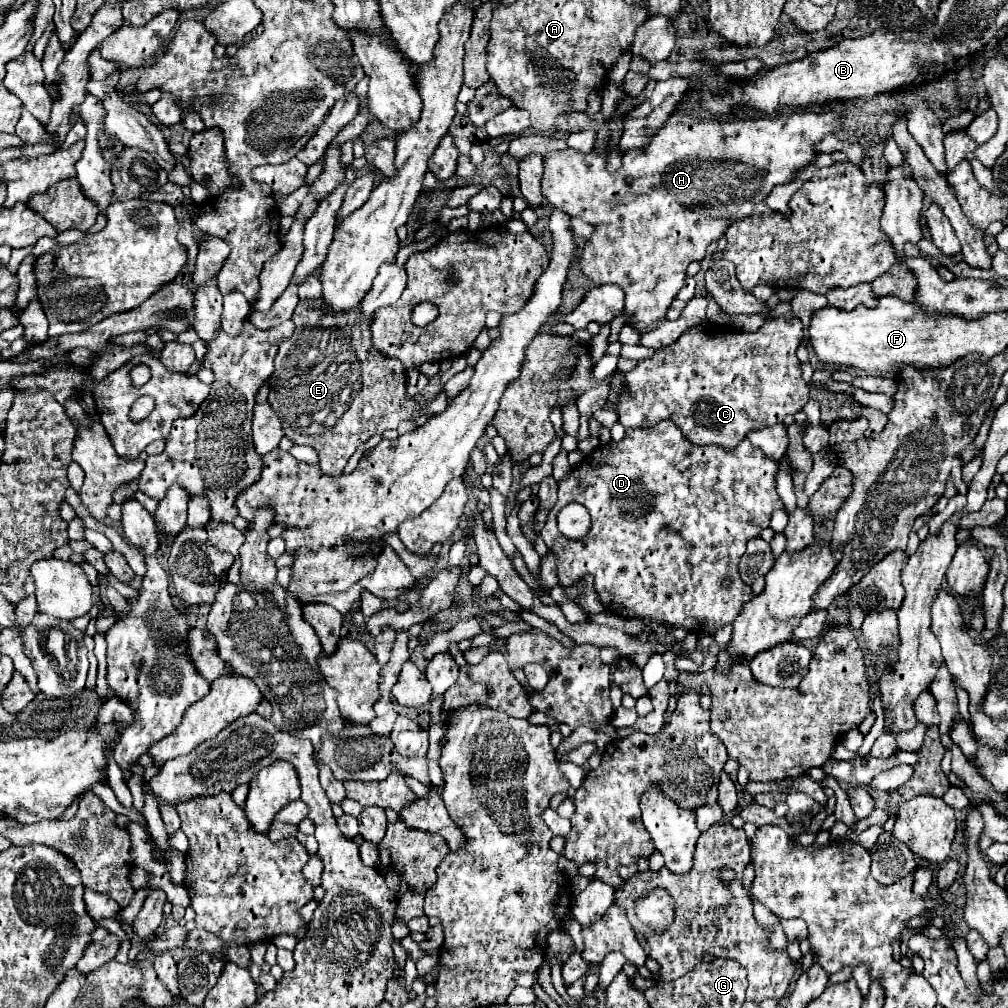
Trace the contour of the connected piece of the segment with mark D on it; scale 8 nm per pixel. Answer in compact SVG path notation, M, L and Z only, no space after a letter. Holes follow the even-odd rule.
M660 421L648 429L628 429L626 437L622 441L600 445L598 449L594 449L594 453L586 455L584 461L576 469L572 469L572 473L568 477L564 477L558 483L558 503L582 501L582 505L592 515L592 529L588 531L588 535L584 539L554 541L552 549L558 555L556 565L558 565L560 585L572 585L574 581L578 581L582 577L592 575L598 599L608 613L616 613L622 619L652 619L652 621L664 623L666 627L684 627L694 633L714 635L720 627L728 625L740 613L740 607L744 601L754 597L750 587L740 579L738 559L746 549L746 541L752 537L758 537L760 531L770 525L772 511L782 507L782 501L778 501L778 493L776 493L776 475L778 475L778 463L772 461L770 457L766 457L760 449L752 447L752 443L748 439L744 439L736 449L728 451L728 449L716 447L716 445L696 447L680 433L680 429L672 421ZM724 579L730 579L730 587L722 585Z

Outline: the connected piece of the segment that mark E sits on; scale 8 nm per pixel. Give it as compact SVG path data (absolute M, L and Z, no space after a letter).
M306 299L306 301L300 301L300 303L296 305L294 315L292 315L292 321L294 321L294 325L296 325L296 329L294 329L294 341L284 341L284 343L282 343L284 347L280 347L280 351L278 351L276 369L274 369L272 377L270 377L270 397L268 397L268 401L270 401L272 409L276 411L276 415L280 417L280 423L282 423L282 429L284 429L286 437L290 437L296 445L310 445L310 447L314 447L314 449L318 451L318 457L320 457L320 469L322 469L324 473L336 477L336 475L340 475L340 473L344 471L344 467L346 467L348 459L354 455L354 451L356 451L360 445L364 445L372 435L382 435L386 429L398 429L400 421L404 421L404 419L412 419L412 417L424 415L424 413L434 415L434 413L438 413L438 411L444 411L444 409L446 409L446 403L448 403L448 397L446 397L446 393L442 391L432 403L428 403L428 405L418 405L412 397L406 395L406 371L404 371L402 363L400 363L398 359L386 359L386 357L380 355L376 349L372 349L372 343L370 343L370 321L372 321L372 319L368 319L368 321L362 319L358 309L352 309L352 311L348 311L348 313L338 313L338 315L334 315L334 313L328 311L326 305L322 305L322 303L324 303L322 299Z

